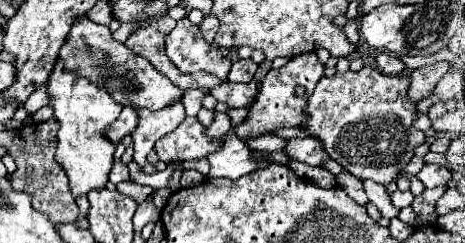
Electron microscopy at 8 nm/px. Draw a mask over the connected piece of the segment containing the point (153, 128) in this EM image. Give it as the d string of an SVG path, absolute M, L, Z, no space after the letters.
M175 104L175 108L163 108L163 112L147 112L143 108L133 106L139 114L139 124L131 132L133 142L135 142L135 156L133 160L139 166L145 166L147 154L153 150L155 142L175 130L183 118L185 118L185 108L183 104Z

